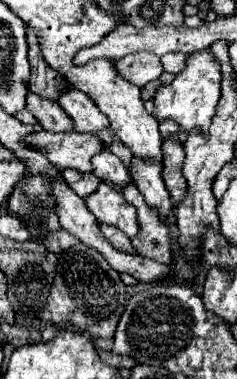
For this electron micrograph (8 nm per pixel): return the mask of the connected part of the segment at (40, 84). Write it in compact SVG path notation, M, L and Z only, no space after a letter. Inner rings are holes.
M32 27L26 29L26 39L28 39L28 59L30 59L30 67L32 67L32 79L30 79L30 91L44 97L44 99L52 99L58 101L58 97L68 91L72 85L56 71L52 69L40 51L40 37L38 31L34 31Z

